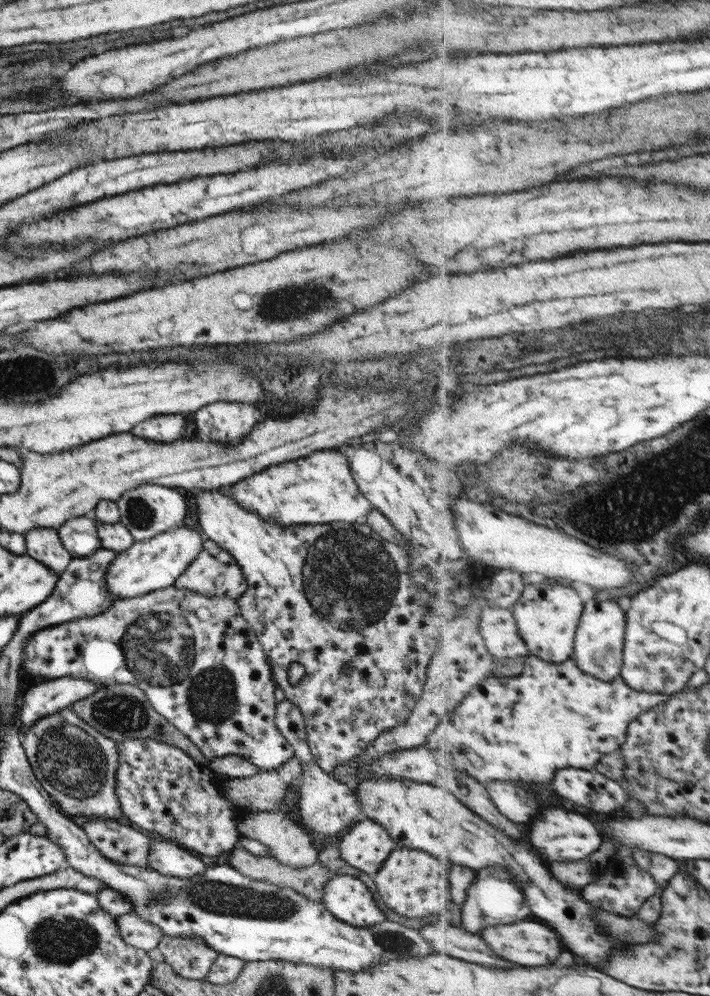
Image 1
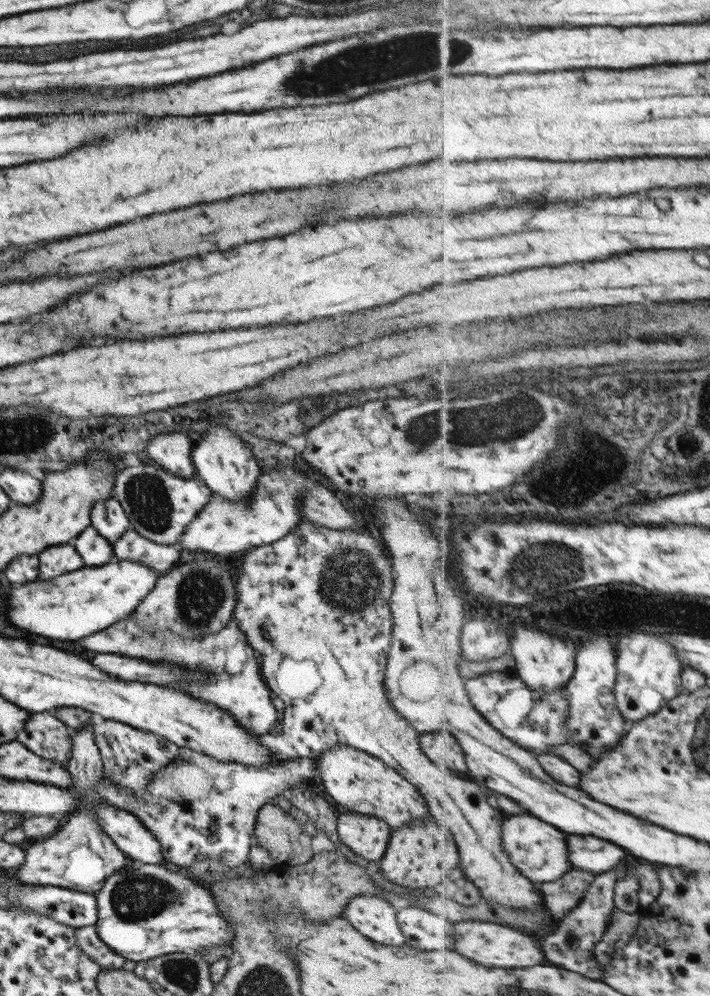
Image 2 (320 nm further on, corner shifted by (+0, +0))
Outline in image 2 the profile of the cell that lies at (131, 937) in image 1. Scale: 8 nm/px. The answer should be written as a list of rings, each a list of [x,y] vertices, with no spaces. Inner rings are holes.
[[[95,926],[75,929],[75,942],[97,966],[103,969],[121,969],[126,958],[115,954],[101,939],[97,937]]]

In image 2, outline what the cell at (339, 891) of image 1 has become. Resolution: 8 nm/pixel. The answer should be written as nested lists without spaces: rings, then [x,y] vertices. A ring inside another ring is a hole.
[[[363,895],[351,899],[341,916],[364,938],[383,946],[399,946],[403,944],[403,935],[397,925],[396,911],[381,898]]]

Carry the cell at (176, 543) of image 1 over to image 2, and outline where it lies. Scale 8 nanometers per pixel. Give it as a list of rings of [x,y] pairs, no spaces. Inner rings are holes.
[[[116,559],[101,566],[84,566],[49,580],[37,578],[21,586],[7,586],[3,616],[15,628],[37,636],[79,640],[131,615],[159,576],[161,574],[138,562]]]

